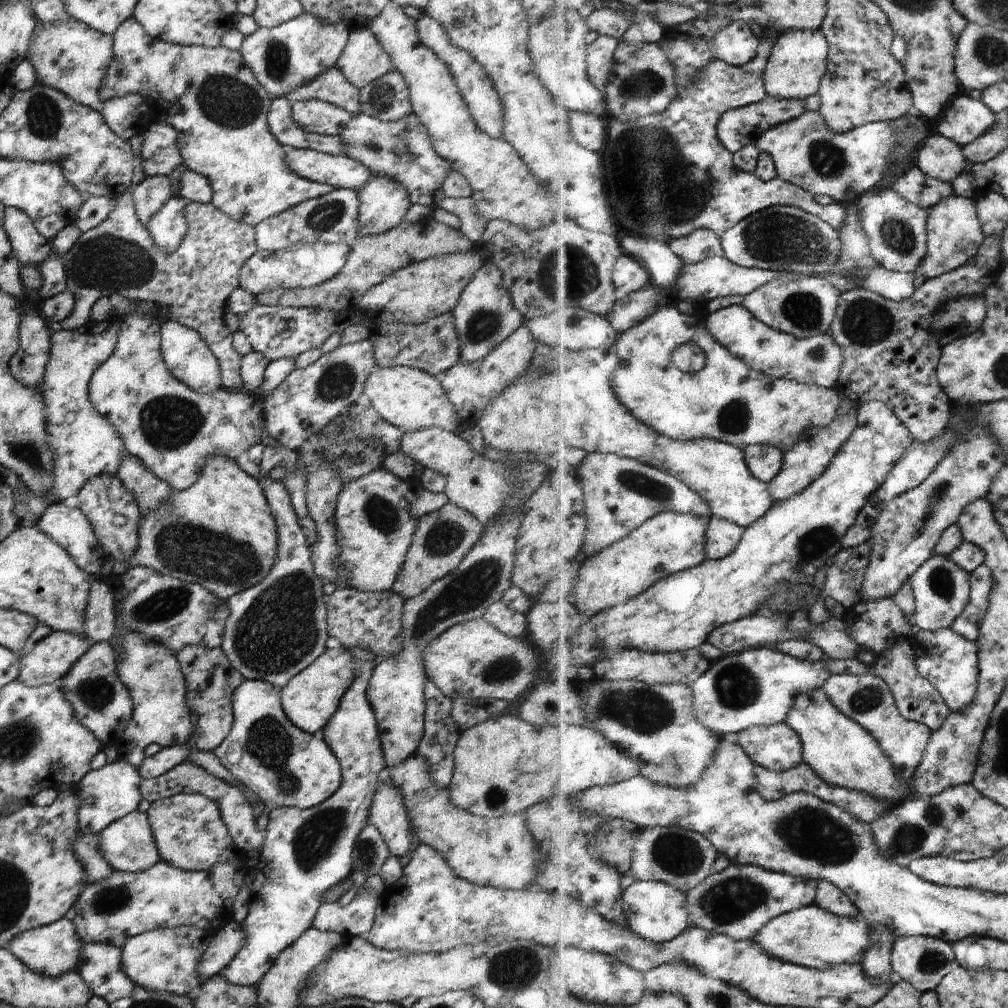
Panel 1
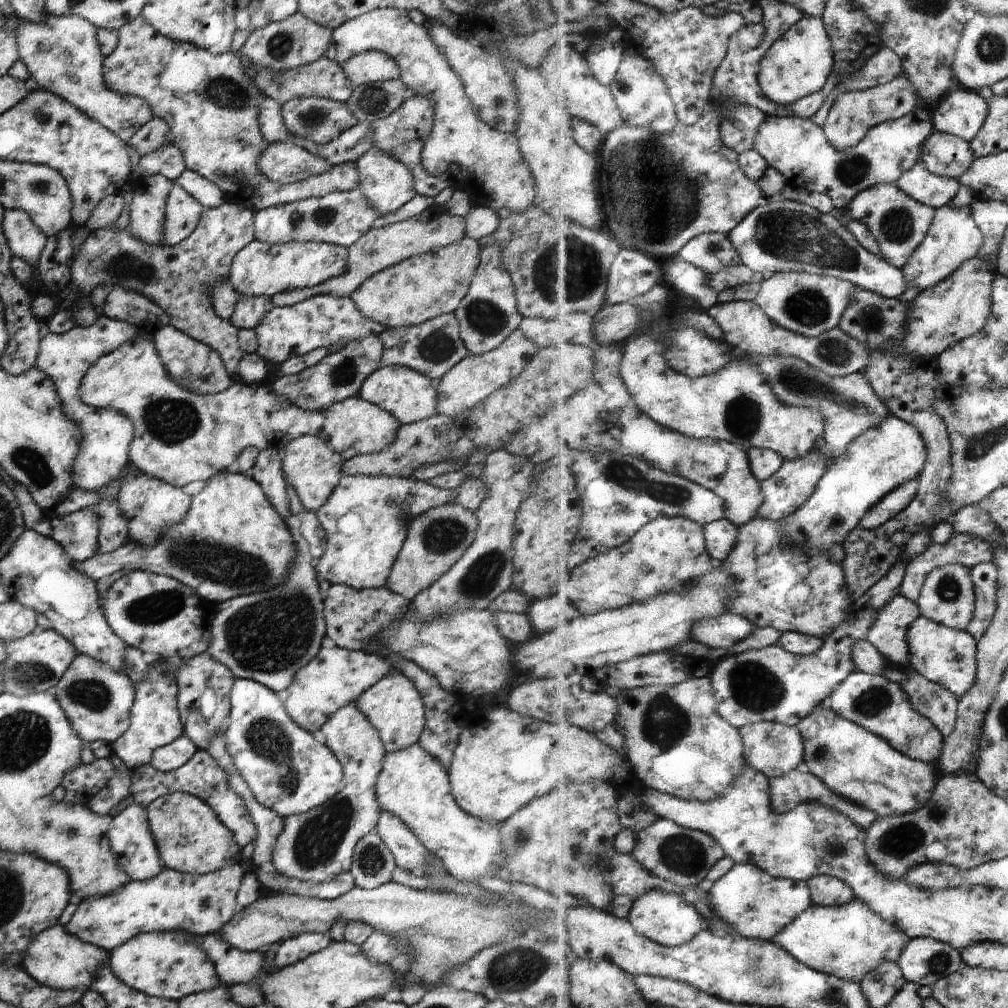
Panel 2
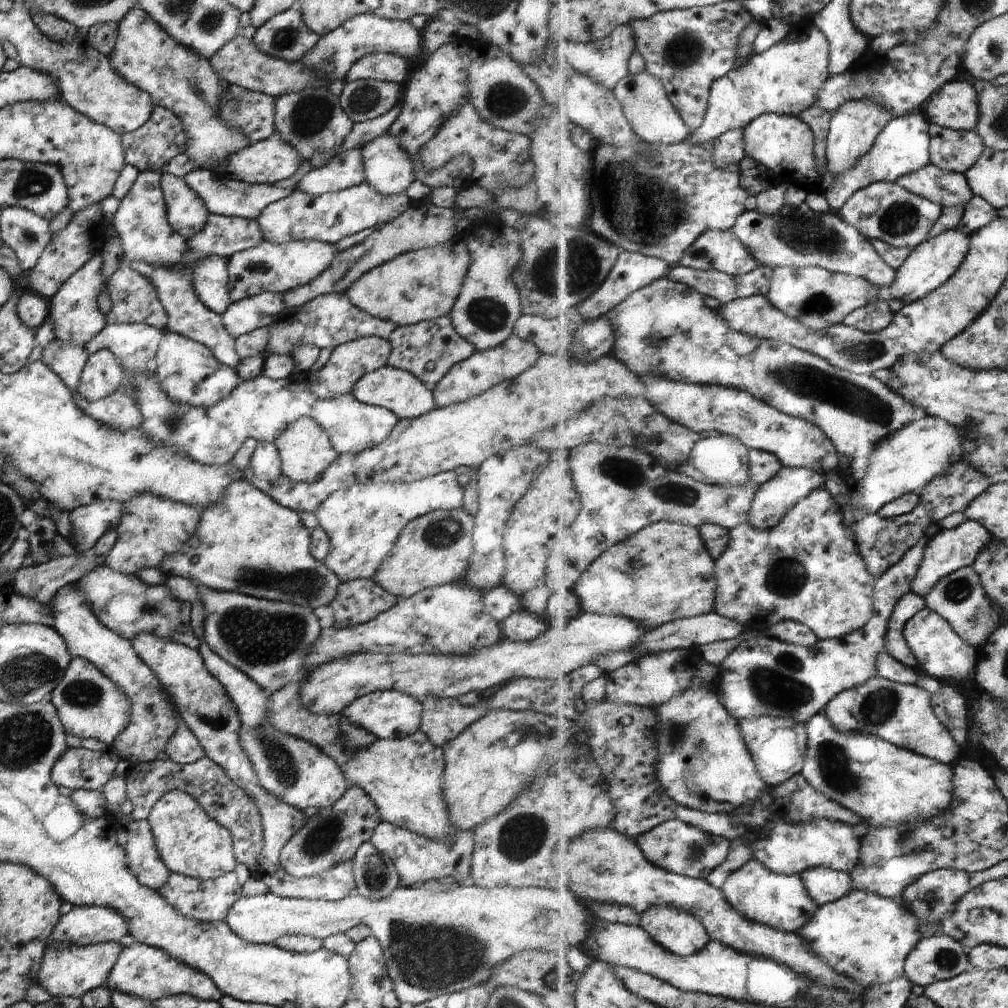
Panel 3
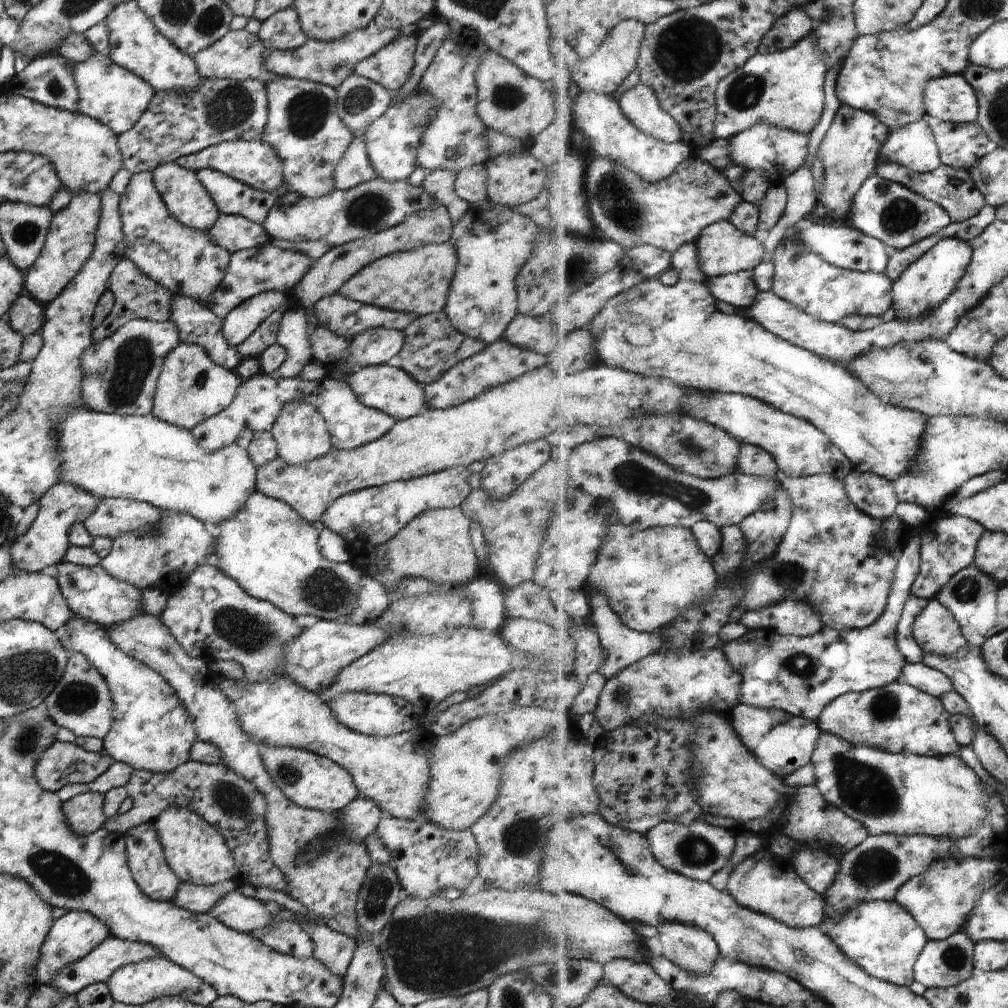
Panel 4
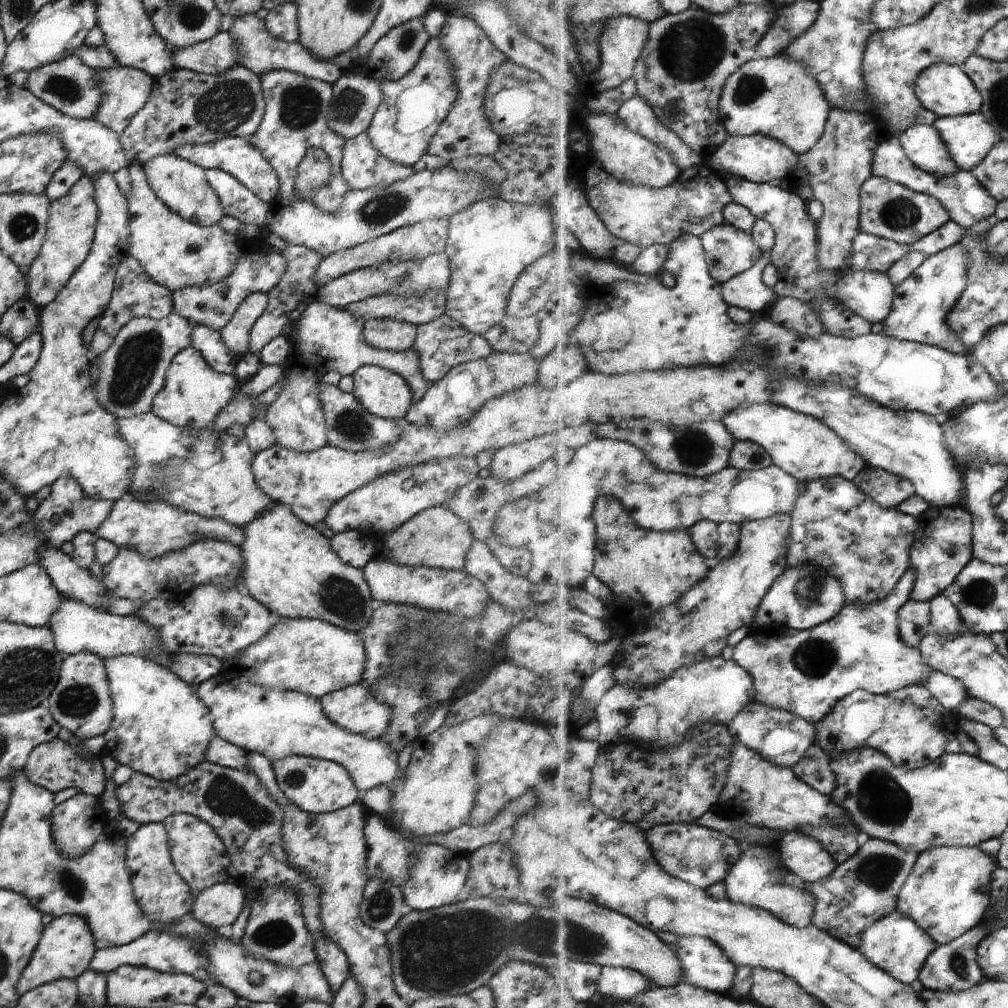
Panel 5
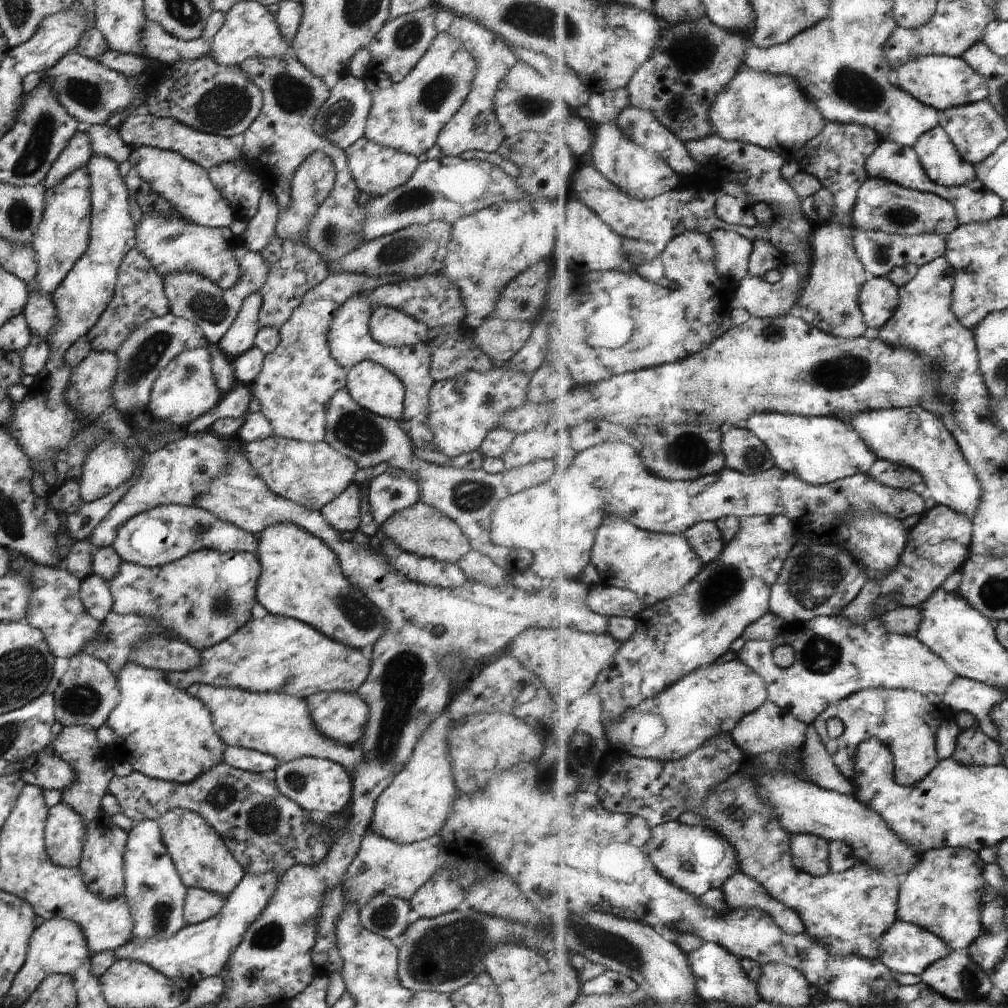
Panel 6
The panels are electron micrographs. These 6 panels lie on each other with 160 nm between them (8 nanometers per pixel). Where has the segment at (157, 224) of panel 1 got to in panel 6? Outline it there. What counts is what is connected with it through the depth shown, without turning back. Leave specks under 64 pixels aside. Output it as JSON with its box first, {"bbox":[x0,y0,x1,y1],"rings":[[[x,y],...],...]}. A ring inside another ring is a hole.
{"bbox":[127,146,234,228],"rings":[[[150,146],[133,148],[127,157],[128,163],[134,168],[137,176],[141,177],[156,192],[162,196],[185,220],[204,227],[228,228],[234,219],[233,209],[229,201],[209,180],[206,169],[173,151],[161,150]]]}

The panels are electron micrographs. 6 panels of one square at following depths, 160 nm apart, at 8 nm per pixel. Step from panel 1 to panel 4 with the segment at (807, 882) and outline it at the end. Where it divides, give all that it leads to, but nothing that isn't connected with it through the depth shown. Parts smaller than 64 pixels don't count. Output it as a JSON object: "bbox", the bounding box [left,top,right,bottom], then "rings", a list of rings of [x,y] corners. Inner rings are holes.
{"bbox":[727,846,826,927],"rings":[[[764,846],[753,856],[739,860],[729,877],[727,892],[732,894],[739,905],[765,913],[791,927],[820,926],[826,920],[825,898],[799,876],[791,860],[781,860],[774,851]]]}

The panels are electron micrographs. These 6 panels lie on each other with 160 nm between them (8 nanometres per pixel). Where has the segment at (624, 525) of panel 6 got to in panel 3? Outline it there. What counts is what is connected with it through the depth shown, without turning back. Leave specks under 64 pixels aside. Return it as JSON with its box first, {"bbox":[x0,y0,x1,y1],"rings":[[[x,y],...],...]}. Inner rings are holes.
{"bbox":[573,521,716,630],"rings":[[[661,521],[650,524],[631,536],[629,540],[617,544],[593,568],[581,575],[573,591],[580,598],[583,612],[629,617],[647,630],[685,617],[708,615],[716,610],[716,561],[706,547],[698,528]]]}

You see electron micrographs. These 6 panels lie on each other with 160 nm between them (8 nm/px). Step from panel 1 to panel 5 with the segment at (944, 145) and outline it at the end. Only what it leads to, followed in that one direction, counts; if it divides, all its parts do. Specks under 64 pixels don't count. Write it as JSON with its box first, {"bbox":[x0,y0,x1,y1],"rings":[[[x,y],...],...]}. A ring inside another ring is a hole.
{"bbox":[934,110,1002,171],"rings":[[[981,110],[976,113],[940,117],[934,127],[939,130],[960,170],[972,171],[981,164],[1002,138]]]}

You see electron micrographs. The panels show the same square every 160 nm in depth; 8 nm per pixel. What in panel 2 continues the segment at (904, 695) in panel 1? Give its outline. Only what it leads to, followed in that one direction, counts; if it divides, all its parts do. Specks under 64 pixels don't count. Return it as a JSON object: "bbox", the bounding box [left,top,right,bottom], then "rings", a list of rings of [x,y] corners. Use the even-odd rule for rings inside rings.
{"bbox":[901,666,960,737],"rings":[[[910,666],[903,670],[906,679],[901,684],[909,695],[913,708],[929,717],[945,737],[950,737],[957,724],[960,699],[946,686],[930,681]]]}

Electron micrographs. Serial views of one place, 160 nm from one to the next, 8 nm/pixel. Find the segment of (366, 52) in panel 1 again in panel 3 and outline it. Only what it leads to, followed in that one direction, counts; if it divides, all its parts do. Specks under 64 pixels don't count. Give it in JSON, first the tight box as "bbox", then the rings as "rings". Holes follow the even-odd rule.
{"bbox":[344,53,410,86],"rings":[[[395,53],[367,54],[350,65],[344,82],[357,79],[375,79],[403,86],[410,72],[407,60]]]}

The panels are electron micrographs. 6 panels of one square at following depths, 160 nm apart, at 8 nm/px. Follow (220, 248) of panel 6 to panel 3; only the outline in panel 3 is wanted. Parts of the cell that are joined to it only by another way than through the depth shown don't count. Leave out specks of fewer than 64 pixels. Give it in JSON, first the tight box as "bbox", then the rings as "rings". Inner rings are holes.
{"bbox":[109,171,231,315],"rings":[[[138,171],[128,192],[119,199],[115,214],[110,218],[109,226],[113,228],[120,240],[122,260],[142,262],[151,266],[171,268],[182,260],[188,251],[186,240],[169,226],[166,209],[160,189],[159,171]],[[205,255],[194,260],[190,268],[194,294],[205,308],[222,315],[231,303],[227,290],[226,259]]]}

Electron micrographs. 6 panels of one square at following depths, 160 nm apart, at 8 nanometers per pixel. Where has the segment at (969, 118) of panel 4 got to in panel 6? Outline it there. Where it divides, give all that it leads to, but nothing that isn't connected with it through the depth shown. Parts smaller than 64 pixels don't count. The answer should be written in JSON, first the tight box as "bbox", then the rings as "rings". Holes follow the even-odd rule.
{"bbox":[894,55,989,111],"rings":[[[949,55],[913,57],[906,63],[901,63],[900,68],[894,71],[894,82],[923,104],[938,111],[947,107],[976,103],[989,96],[985,77],[982,77],[963,57]]]}

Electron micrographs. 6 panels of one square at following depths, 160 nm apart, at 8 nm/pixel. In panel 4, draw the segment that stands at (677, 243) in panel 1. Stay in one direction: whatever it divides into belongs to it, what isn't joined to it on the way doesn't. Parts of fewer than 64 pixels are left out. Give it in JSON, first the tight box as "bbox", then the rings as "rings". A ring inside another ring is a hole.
{"bbox":[695,220,765,278],"rings":[[[728,220],[710,224],[695,243],[699,249],[701,270],[709,278],[754,269],[765,256],[765,243],[761,237],[742,233]]]}

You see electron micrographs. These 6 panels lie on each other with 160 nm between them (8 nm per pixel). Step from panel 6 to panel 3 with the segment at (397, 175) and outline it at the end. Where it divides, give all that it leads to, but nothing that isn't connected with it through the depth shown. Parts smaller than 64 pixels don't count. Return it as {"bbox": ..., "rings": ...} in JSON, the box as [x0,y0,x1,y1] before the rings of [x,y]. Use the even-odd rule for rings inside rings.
{"bbox":[296,148,365,195],"rings":[[[360,148],[335,153],[322,167],[312,168],[296,188],[308,195],[340,191],[365,182]]]}

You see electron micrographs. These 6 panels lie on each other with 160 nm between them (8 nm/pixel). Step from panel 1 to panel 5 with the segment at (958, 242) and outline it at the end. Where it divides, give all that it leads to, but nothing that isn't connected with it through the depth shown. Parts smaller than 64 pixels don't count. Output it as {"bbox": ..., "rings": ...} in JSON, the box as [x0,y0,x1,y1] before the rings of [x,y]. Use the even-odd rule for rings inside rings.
{"bbox":[883,242,971,354],"rings":[[[962,242],[927,257],[911,276],[896,286],[893,310],[883,323],[883,333],[901,340],[933,345],[955,354],[971,354],[961,335],[948,322],[950,312],[968,287],[969,261],[969,251]]]}

